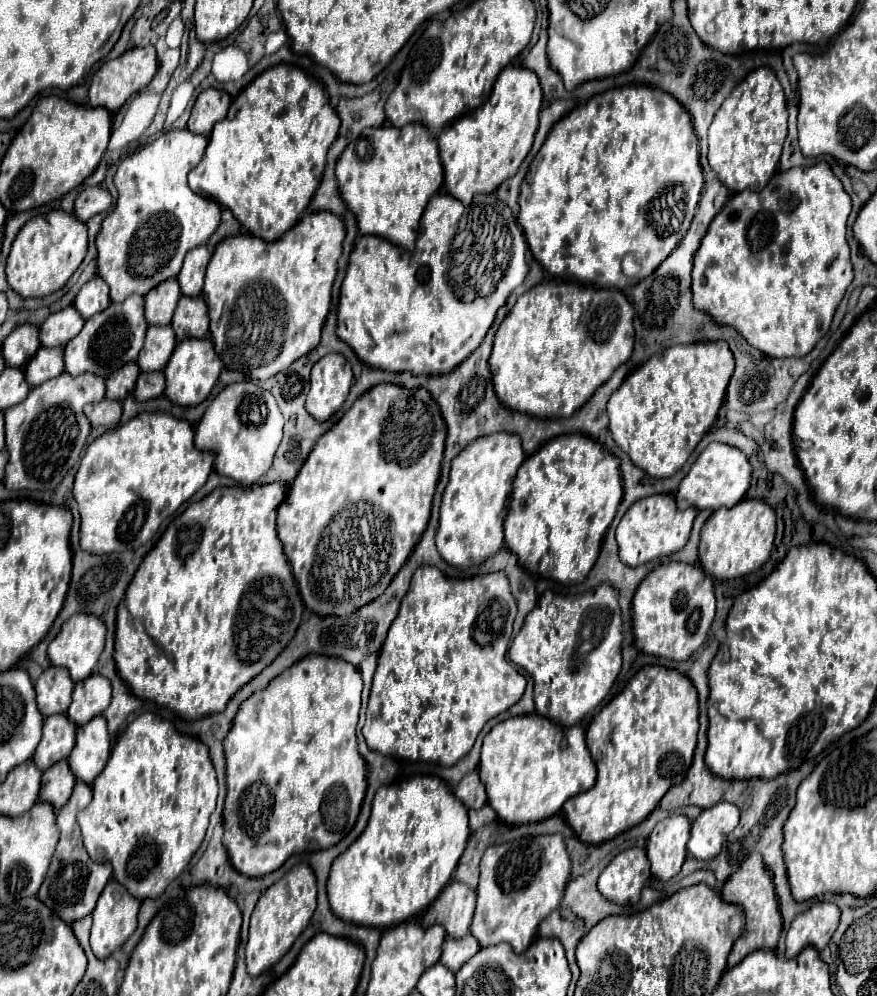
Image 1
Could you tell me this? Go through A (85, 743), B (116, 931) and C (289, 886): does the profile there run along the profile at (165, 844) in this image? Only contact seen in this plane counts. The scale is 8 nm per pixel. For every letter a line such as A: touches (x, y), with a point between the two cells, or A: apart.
A: touches (105, 764)
B: touches (127, 889)
C: apart

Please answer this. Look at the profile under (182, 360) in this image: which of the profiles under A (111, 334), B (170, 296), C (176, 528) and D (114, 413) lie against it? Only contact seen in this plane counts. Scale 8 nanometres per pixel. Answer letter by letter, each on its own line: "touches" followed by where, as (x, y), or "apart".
A: apart
B: apart
C: apart
D: apart

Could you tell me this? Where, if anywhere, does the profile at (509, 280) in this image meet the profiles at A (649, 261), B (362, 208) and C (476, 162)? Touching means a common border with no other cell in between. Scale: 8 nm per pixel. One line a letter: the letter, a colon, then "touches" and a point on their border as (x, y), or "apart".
A: touches (522, 231)
B: touches (417, 232)
C: touches (462, 200)

